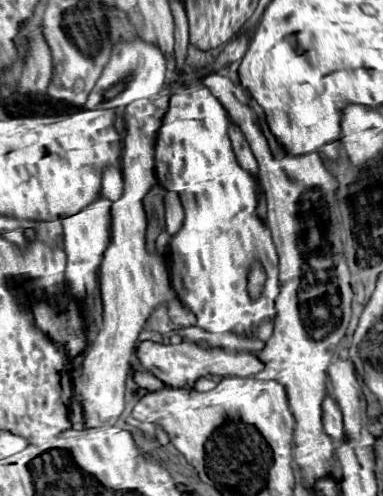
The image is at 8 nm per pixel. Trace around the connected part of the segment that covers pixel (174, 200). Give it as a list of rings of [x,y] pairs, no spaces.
[[[166,192],[164,204],[166,204],[166,230],[168,230],[168,234],[174,236],[182,226],[184,210],[182,210],[182,204],[180,204],[180,198],[176,196],[176,192]]]

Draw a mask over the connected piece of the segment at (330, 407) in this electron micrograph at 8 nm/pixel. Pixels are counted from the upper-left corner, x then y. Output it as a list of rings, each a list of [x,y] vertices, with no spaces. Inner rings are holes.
[[[328,396],[328,400],[324,400],[324,430],[336,442],[344,442],[344,438],[346,438],[342,414],[330,396]]]

